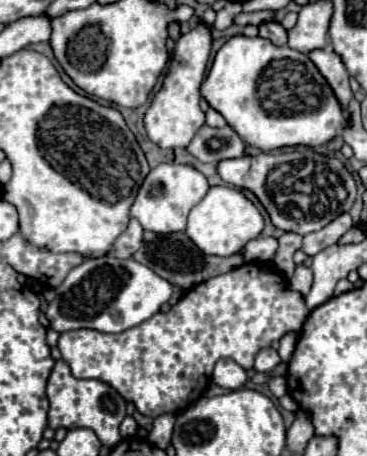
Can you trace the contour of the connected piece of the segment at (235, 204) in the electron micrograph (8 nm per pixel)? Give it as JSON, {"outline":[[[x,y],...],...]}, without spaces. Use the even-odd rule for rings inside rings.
{"outline":[[[211,187],[209,193],[191,209],[185,233],[207,255],[227,257],[239,253],[247,241],[255,239],[265,227],[265,219],[259,209],[233,187]]]}

